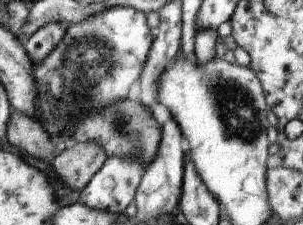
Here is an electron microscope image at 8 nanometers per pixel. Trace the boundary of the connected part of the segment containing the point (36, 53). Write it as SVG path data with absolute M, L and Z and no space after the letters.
M54 21L41 26L32 36L24 40L22 47L26 51L30 62L41 64L49 50L60 43L64 33L65 30L61 22Z

